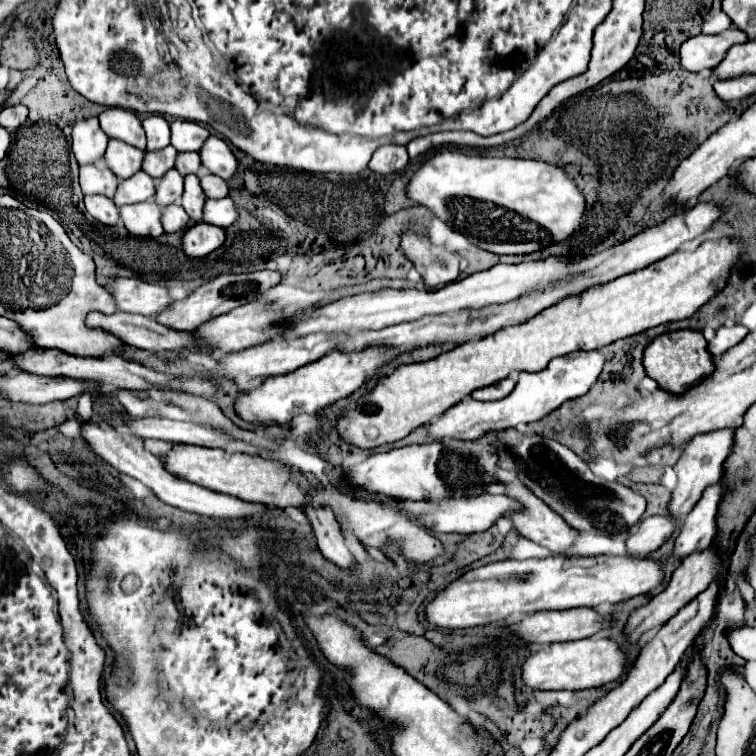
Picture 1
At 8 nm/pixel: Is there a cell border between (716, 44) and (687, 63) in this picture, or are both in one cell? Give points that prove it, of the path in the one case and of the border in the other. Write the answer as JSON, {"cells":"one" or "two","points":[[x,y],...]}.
{"cells":"one","points":[[698,47]]}

